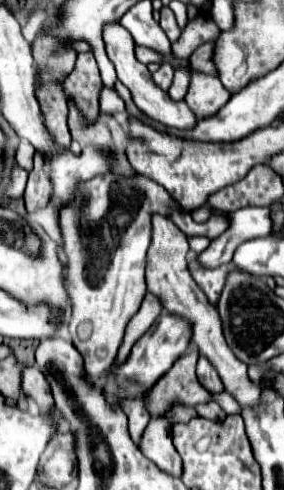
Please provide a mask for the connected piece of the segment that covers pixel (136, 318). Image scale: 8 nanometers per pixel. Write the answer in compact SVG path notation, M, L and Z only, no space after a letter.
M147 293L141 309L139 309L139 311L131 317L131 321L127 323L127 331L125 331L123 343L121 343L121 347L119 347L115 365L123 363L123 359L127 359L127 355L129 355L135 339L139 339L139 337L155 323L155 319L159 317L161 309L163 309L163 307L159 307L159 299L155 299L151 293Z

